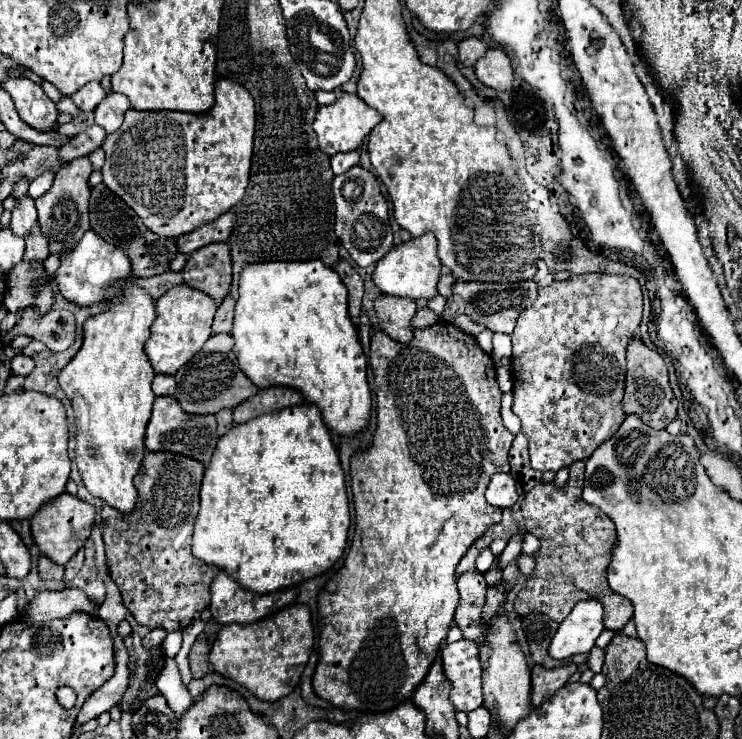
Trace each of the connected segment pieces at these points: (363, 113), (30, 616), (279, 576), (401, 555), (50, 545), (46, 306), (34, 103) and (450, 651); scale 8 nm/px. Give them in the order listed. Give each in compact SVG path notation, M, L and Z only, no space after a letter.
M343 92L343 94L339 94L335 104L319 108L317 118L313 122L313 130L317 134L321 152L325 152L327 156L335 156L339 152L357 150L363 144L363 140L371 134L371 130L377 126L379 120L381 120L379 112L373 110L371 106L367 106L357 94L345 94Z
M65 588L61 592L39 592L33 600L29 600L25 610L21 612L21 618L27 624L35 624L53 618L67 618L73 612L97 614L97 610L97 604L87 598L83 590Z
M313 404L263 414L231 428L213 452L201 484L201 510L193 532L193 556L225 570L241 588L267 594L293 588L335 566L351 526L345 476L331 434Z
M437 322L429 328L415 330L415 338L405 346L389 338L383 330L377 330L371 338L369 362L375 374L375 394L377 394L377 430L373 446L367 452L355 454L351 460L351 490L355 506L355 536L351 550L347 552L345 566L325 584L319 594L319 664L313 674L313 690L319 698L331 702L335 708L343 710L365 710L365 712L389 712L399 704L411 700L415 688L427 676L431 664L439 654L441 642L447 638L451 628L455 608L457 608L457 588L455 588L455 566L467 548L493 524L501 522L501 508L491 506L485 500L485 490L493 474L509 472L509 448L513 434L501 422L501 390L495 378L495 364L491 370L491 356L485 354L473 336L467 336L451 322Z
M67 492L59 494L57 498L49 500L39 508L39 512L31 518L31 534L37 548L51 558L55 564L67 564L75 552L85 544L91 536L91 528L95 522L95 508L81 500L79 496L71 496Z
M21 260L17 268L7 274L7 292L3 304L9 312L17 314L25 308L35 308L35 314L45 316L55 304L55 290L51 288L51 276L41 262Z
M7 78L1 82L1 88L13 98L23 122L39 132L53 130L59 112L55 102L49 100L39 84L29 78Z
M471 640L447 644L441 650L441 666L451 682L451 704L455 710L471 712L483 706L479 648Z

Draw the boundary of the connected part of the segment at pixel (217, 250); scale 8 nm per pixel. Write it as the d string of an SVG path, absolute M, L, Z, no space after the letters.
M215 242L191 254L183 268L185 284L209 294L217 304L231 288L231 254L225 242Z

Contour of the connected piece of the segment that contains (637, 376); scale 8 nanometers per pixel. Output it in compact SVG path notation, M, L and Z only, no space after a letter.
M635 338L627 348L627 388L623 396L623 410L625 414L635 414L653 430L667 428L677 416L677 400L669 386L667 366L663 358L655 350L647 348L639 338Z

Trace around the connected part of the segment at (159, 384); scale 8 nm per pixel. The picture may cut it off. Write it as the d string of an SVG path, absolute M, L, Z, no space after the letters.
M155 374L153 392L155 396L171 396L175 392L175 378L167 374Z

